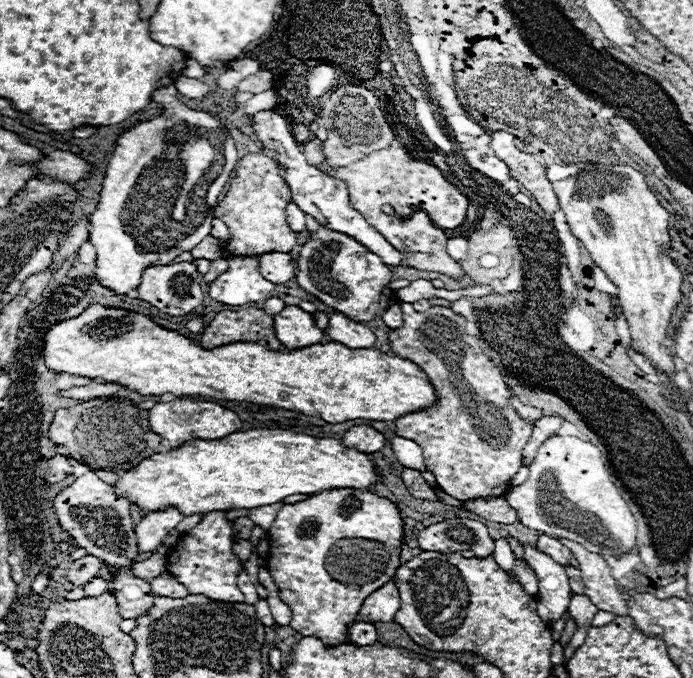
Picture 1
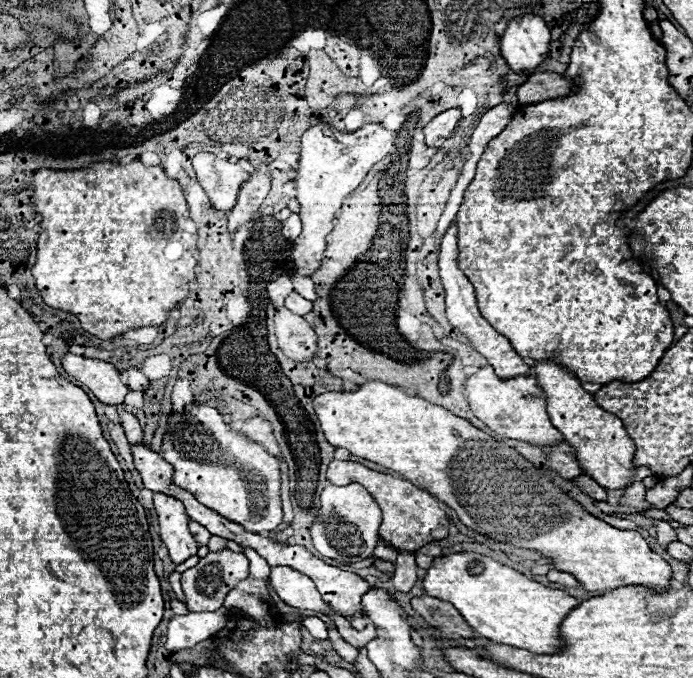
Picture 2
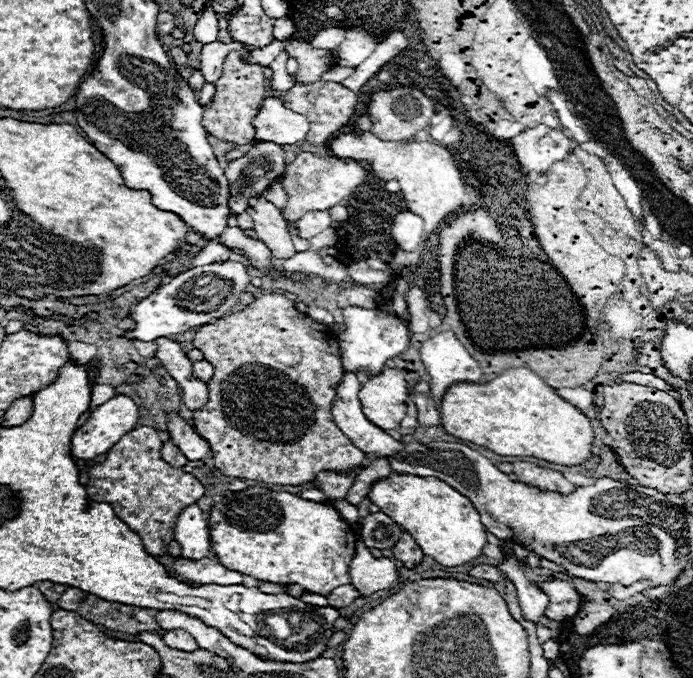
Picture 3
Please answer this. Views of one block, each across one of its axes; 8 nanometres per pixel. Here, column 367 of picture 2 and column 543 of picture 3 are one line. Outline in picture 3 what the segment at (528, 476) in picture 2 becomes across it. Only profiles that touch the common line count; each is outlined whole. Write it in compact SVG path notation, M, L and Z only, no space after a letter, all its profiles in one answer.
M512 368L490 382L452 384L440 402L442 428L500 456L534 456L554 464L582 464L594 440L590 420L528 368Z

